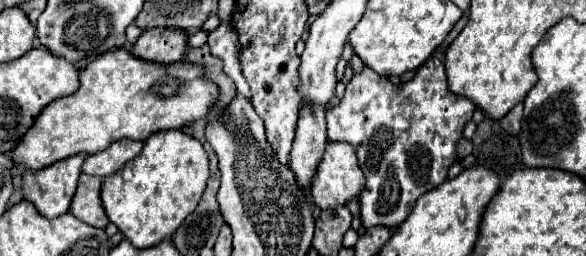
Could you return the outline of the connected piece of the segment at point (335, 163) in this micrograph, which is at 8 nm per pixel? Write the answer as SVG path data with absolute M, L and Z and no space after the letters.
M327 143L311 187L313 203L321 211L343 207L349 199L361 195L363 187L365 179L353 147L349 143Z

